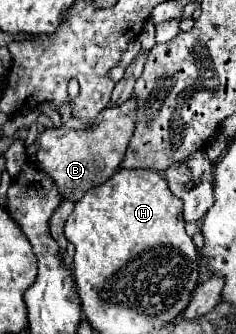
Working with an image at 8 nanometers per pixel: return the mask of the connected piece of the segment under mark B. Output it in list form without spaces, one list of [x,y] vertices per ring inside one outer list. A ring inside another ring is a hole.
[[[131,98],[117,108],[105,108],[101,112],[101,124],[97,126],[63,130],[63,132],[59,132],[59,128],[45,128],[35,140],[39,148],[37,164],[41,166],[41,170],[47,170],[47,174],[53,178],[61,200],[75,202],[89,188],[101,186],[117,172],[123,160],[123,148],[127,148],[133,130],[135,130],[135,100]]]

